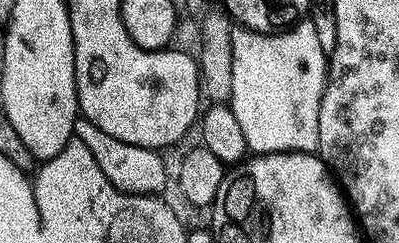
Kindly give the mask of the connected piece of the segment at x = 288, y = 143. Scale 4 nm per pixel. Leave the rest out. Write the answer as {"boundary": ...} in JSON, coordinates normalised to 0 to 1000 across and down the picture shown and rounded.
{"boundary":[[[767,78],[692,144],[617,132],[614,156],[586,181],[579,444],[637,634],[792,634],[802,617],[799,457],[830,251],[779,91]]]}

